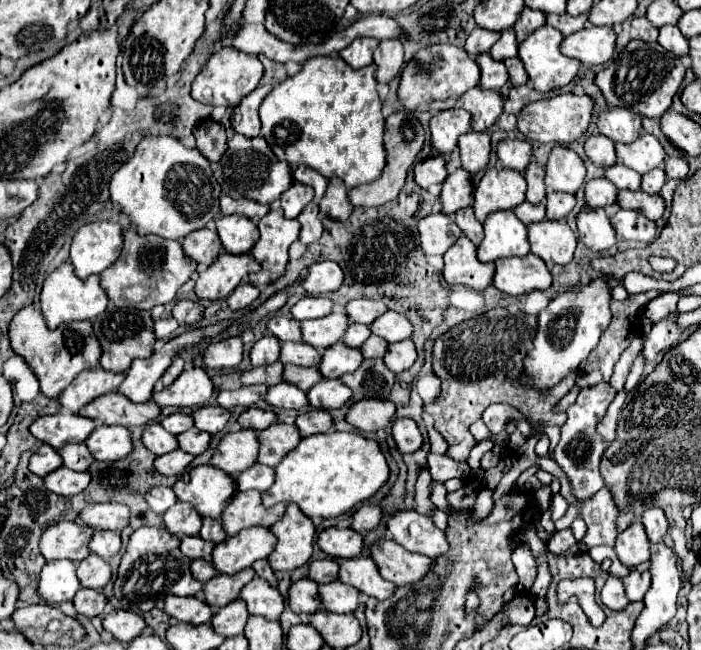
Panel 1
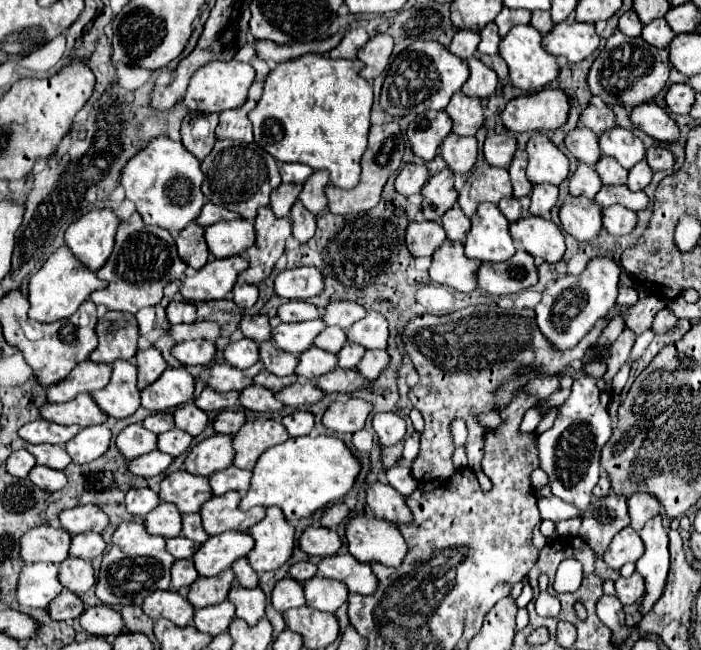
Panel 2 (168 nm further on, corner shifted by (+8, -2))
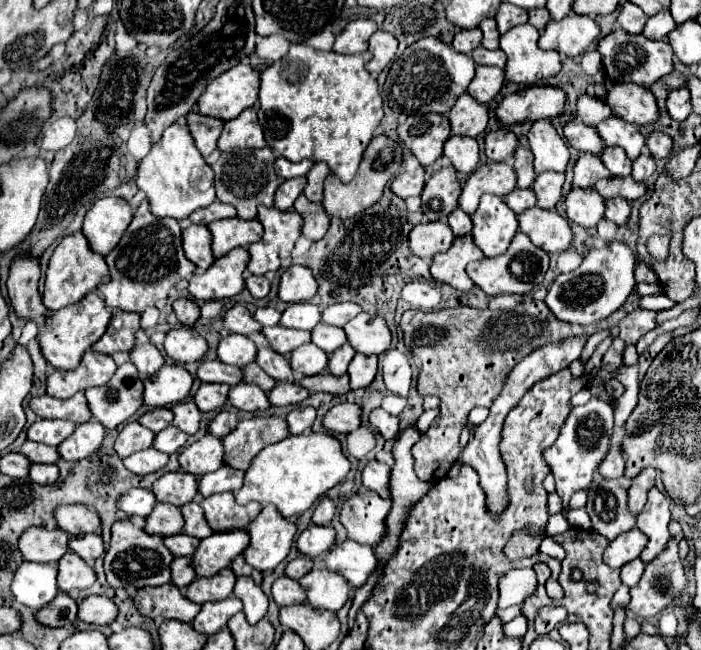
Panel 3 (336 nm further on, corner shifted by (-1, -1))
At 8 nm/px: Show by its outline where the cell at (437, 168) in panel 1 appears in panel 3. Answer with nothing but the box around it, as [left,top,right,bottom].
[393,166,425,198]

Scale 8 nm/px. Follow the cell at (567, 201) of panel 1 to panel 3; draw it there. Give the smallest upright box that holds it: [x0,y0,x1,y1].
[533,172,565,210]

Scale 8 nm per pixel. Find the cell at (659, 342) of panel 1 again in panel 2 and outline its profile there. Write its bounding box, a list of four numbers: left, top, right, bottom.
[652,309,678,333]

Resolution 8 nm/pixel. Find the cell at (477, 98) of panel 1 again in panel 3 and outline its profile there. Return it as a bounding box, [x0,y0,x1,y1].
[449,94,489,138]

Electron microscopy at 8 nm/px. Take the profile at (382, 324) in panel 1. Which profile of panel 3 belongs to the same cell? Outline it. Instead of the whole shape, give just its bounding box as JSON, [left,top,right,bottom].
[343,312,391,354]

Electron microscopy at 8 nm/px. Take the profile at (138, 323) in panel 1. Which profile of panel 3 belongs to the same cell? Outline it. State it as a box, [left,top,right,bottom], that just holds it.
[91,310,141,356]

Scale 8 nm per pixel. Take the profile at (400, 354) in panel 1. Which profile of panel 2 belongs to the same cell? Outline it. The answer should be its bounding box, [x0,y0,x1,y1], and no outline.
[356,351,390,381]

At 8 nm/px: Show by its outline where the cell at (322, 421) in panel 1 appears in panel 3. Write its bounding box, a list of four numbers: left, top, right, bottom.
[287,406,315,434]

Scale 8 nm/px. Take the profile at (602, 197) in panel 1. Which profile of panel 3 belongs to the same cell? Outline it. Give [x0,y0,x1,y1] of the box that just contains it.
[573,154,611,188]

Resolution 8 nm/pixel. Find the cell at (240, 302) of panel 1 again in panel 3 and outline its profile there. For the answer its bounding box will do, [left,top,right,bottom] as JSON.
[245,274,269,298]

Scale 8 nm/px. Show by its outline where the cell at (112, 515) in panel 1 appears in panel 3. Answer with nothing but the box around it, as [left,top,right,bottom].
[55,504,101,534]

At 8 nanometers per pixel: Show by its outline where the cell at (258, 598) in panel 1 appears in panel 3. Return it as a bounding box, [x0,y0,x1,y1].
[233,576,269,624]

